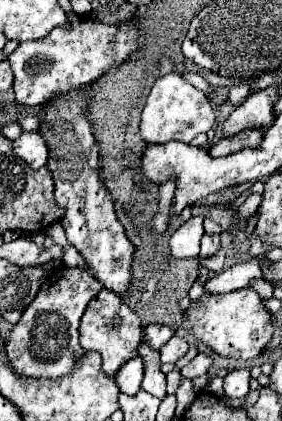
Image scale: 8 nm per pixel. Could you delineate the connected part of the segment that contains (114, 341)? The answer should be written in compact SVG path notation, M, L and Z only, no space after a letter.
M101 289L99 295L95 295L83 317L81 317L81 327L79 327L79 335L81 335L81 347L85 351L97 351L103 357L103 373L107 377L115 377L117 371L133 357L137 357L137 347L141 343L143 337L143 327L141 327L141 319L137 317L137 313L133 313L121 299L117 293Z

